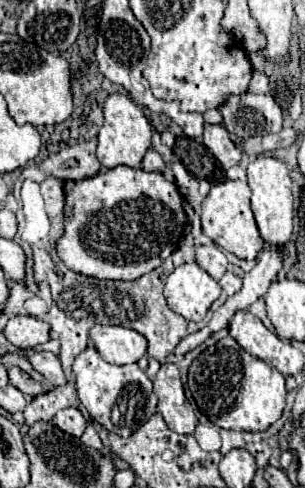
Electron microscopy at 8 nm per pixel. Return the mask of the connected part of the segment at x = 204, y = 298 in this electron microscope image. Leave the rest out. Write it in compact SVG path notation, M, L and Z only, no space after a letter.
M200 265L176 267L166 281L164 297L168 307L188 321L202 321L210 305L220 297L220 285Z

